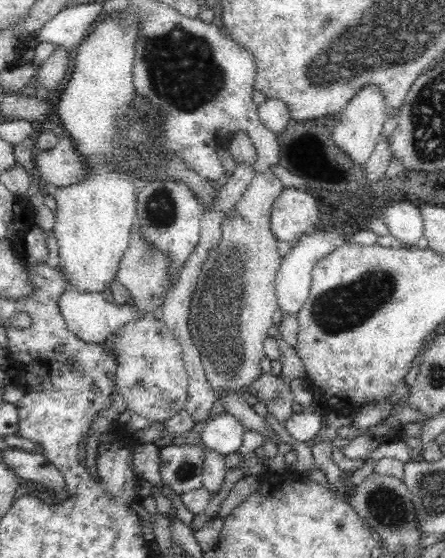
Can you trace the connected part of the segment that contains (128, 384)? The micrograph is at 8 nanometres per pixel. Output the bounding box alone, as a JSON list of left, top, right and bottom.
[114,320,189,421]

